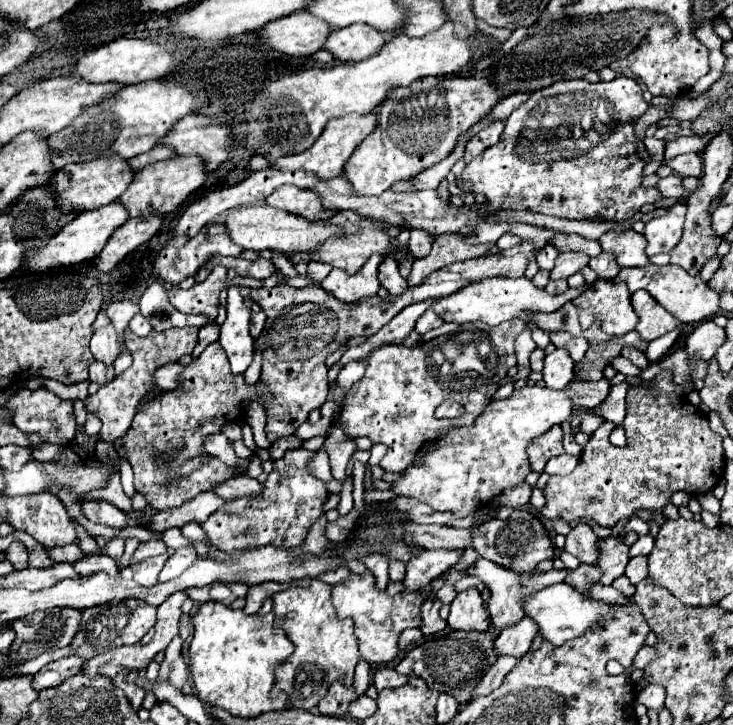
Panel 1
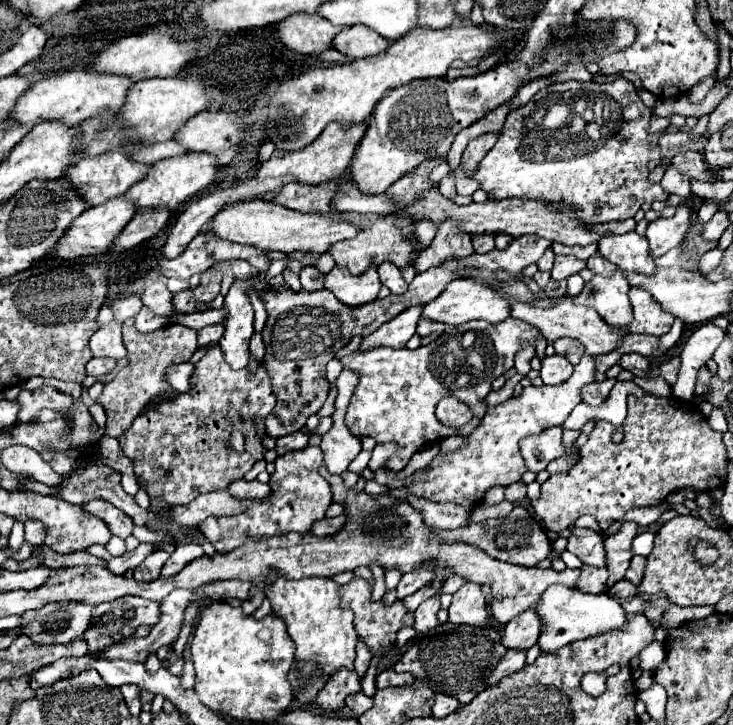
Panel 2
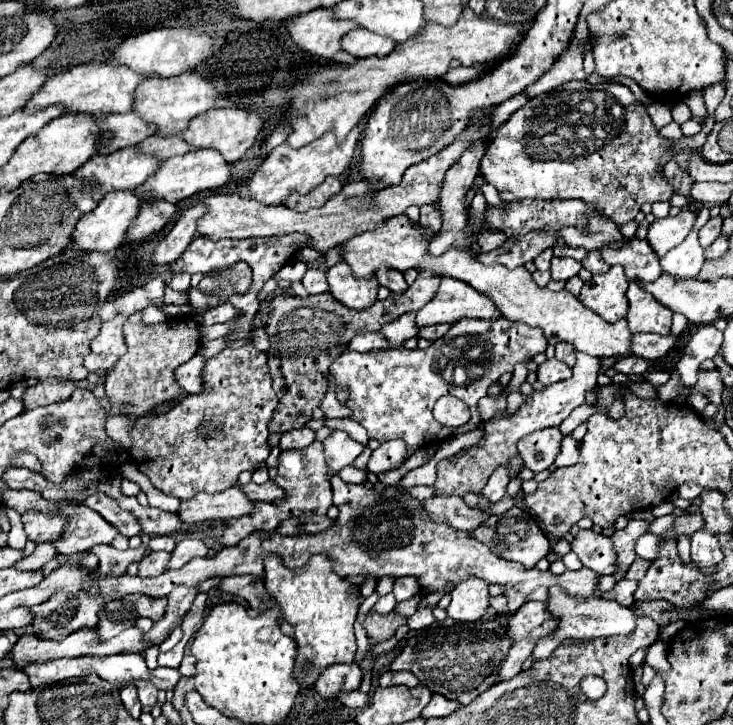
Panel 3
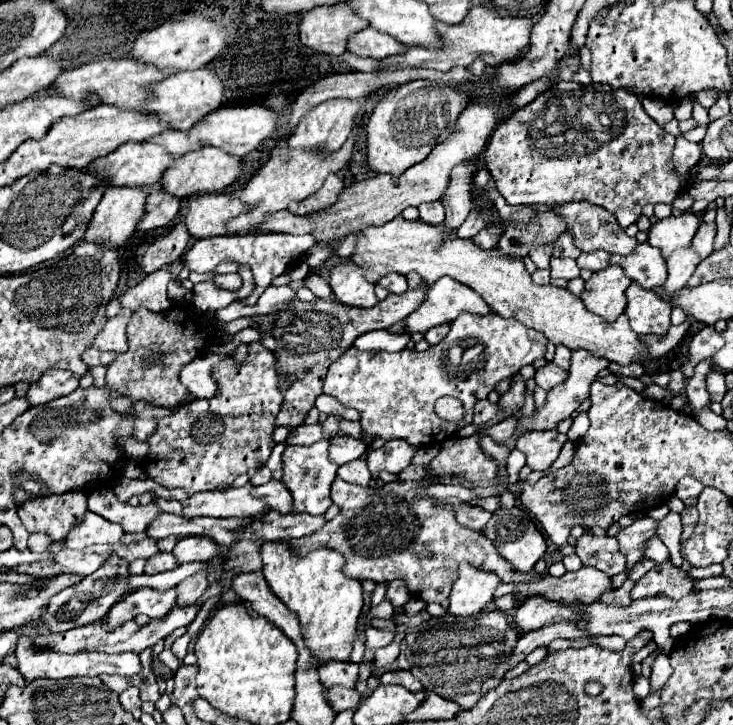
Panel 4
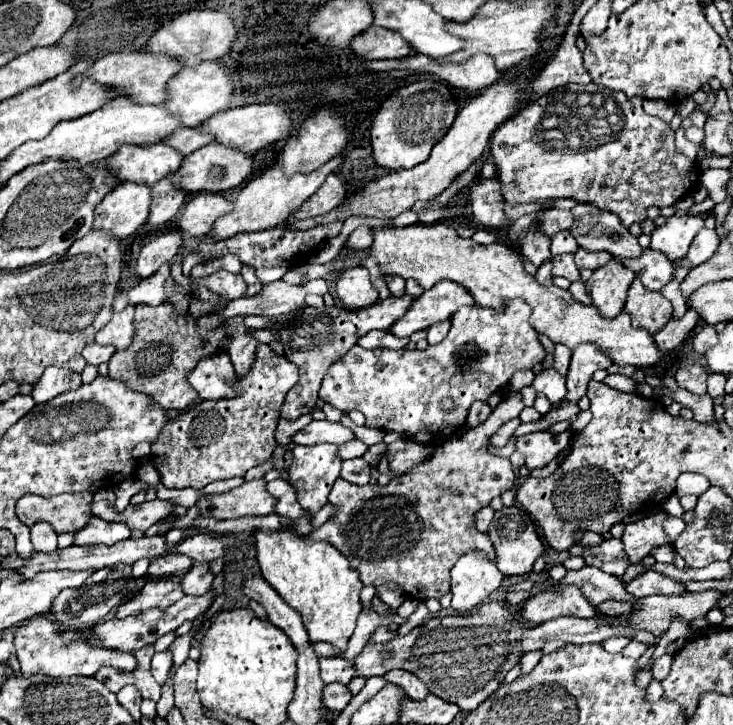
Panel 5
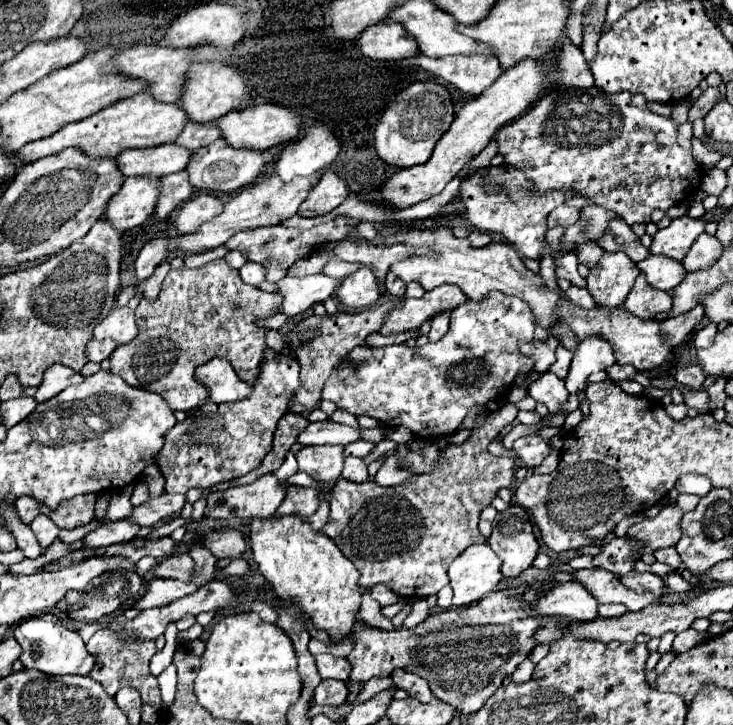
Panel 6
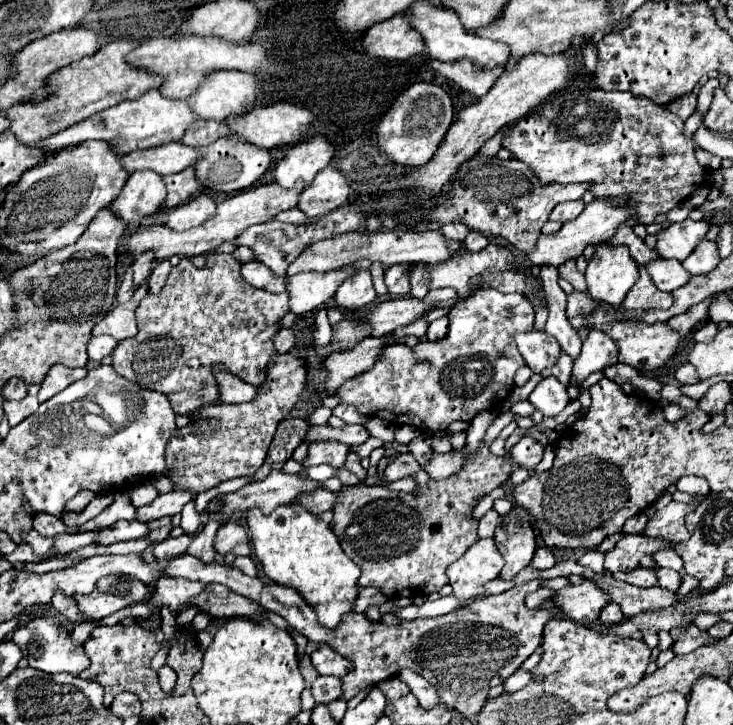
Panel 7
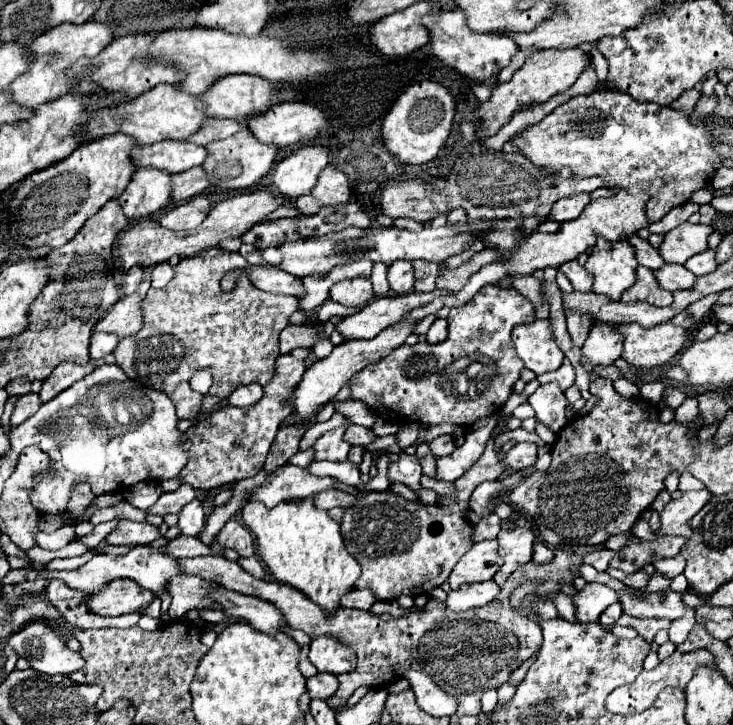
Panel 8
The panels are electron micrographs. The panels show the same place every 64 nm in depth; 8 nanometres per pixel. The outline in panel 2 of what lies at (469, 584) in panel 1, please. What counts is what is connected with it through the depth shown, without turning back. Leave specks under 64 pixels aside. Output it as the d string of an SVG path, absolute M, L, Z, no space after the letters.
M450 576L446 582L444 582L444 586L440 588L440 592L436 594L436 596L442 596L442 594L454 594L462 584L464 584L466 580L462 580L462 578L456 578L456 576Z

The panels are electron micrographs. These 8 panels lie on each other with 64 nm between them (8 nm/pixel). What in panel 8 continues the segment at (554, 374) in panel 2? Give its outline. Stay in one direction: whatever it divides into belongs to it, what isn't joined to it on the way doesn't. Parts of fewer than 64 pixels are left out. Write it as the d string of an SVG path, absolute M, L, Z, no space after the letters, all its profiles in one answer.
M554 382L540 386L532 396L528 396L528 404L534 408L536 418L554 432L560 432L566 426L568 420L564 412L568 402Z

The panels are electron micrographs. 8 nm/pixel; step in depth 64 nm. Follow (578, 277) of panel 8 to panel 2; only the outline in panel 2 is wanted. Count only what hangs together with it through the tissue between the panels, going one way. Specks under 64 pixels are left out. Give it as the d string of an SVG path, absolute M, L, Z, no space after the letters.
M556 256L554 268L552 268L552 278L554 280L566 280L572 274L578 274L582 268L586 268L584 260L572 258L572 256Z

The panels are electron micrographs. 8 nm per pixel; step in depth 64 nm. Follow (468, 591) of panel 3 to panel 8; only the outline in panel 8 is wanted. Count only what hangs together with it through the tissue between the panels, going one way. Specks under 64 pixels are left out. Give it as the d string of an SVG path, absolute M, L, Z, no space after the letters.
M484 540L470 546L470 550L458 560L450 574L450 586L458 588L460 584L474 584L492 580L500 568L500 556L496 552L496 540Z

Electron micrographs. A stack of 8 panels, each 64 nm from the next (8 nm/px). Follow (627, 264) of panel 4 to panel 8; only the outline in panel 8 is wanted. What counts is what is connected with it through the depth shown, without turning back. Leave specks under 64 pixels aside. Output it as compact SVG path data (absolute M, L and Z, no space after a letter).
M664 264L660 270L654 272L654 276L660 282L660 286L664 290L670 290L670 292L688 290L696 282L696 276L692 276L690 270L686 270L682 264L680 266L676 266L676 264Z

